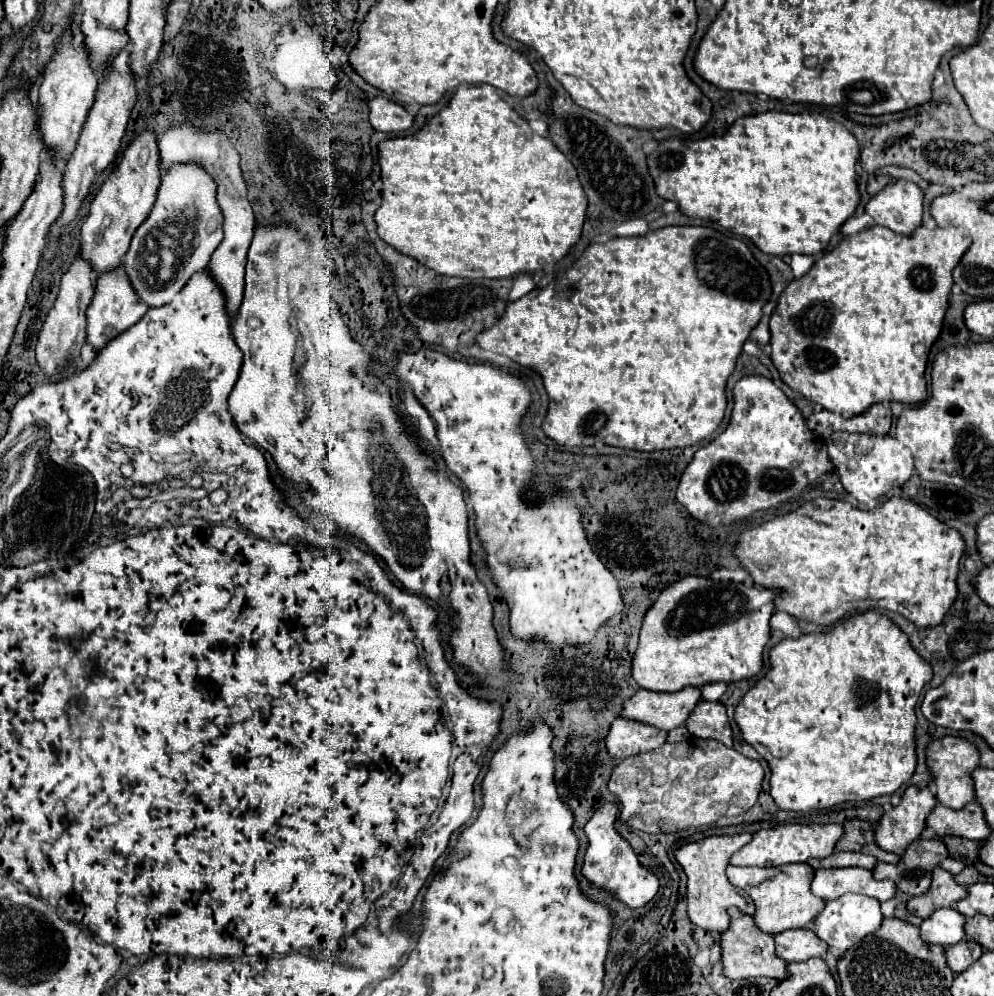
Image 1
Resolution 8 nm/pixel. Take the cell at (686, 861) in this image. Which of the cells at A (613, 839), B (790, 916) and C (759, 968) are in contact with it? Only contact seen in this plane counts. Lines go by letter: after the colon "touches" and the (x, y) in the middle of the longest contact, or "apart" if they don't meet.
A: apart
B: touches (738, 890)
C: touches (730, 915)

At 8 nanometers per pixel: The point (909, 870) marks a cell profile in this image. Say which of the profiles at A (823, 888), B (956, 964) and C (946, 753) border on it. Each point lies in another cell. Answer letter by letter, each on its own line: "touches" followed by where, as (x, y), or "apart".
A: touches (884, 879)
B: apart
C: apart

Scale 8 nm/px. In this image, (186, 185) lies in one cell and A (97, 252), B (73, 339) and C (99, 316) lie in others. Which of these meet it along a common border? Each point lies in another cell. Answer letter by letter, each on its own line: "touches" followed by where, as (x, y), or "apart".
A: touches (143, 220)
B: apart
C: touches (133, 287)

